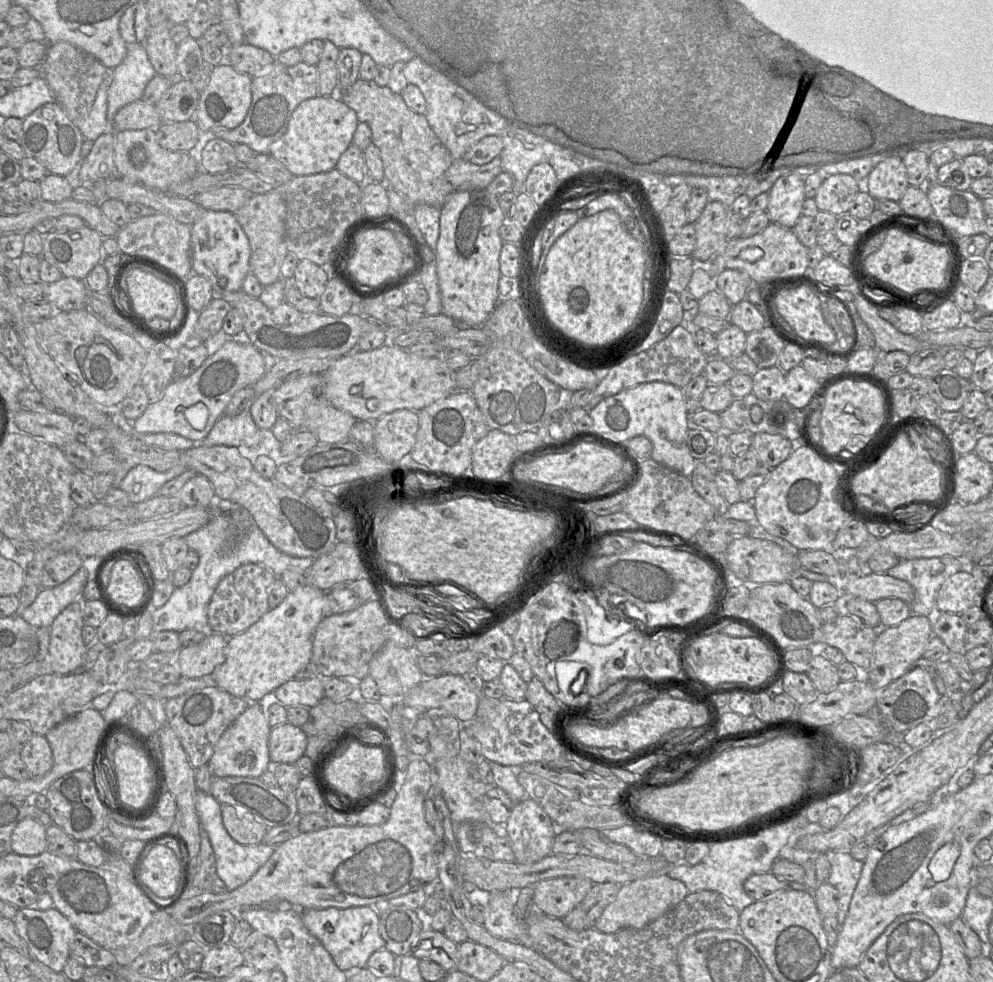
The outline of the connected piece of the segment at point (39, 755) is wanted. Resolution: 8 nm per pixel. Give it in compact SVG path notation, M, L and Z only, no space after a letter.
M33 735L18 752L31 777L42 777L53 766L53 753L44 735Z

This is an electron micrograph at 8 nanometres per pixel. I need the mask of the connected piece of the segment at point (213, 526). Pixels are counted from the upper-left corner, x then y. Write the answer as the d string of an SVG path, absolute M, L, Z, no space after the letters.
M216 505L212 506L212 516L209 522L184 537L190 550L199 555L199 563L193 570L189 582L175 588L169 600L160 608L152 611L152 634L160 631L175 631L177 633L193 629L205 636L212 635L207 618L210 599L218 583L228 574L244 564L256 564L269 569L279 577L289 567L309 570L315 558L292 557L280 552L266 538L260 528L252 524L241 528L232 523L230 516L222 512Z

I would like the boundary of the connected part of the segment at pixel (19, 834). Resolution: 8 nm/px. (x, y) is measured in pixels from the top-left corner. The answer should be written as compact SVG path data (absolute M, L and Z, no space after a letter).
M26 818L14 828L10 852L34 856L47 851L46 826L37 819Z

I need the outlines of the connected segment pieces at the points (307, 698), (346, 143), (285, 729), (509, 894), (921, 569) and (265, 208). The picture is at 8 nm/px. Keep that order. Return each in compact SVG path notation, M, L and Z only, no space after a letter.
M321 677L291 679L274 692L276 700L286 708L294 706L314 707L324 697L324 680Z
M330 95L306 99L293 111L285 133L269 147L269 153L294 176L328 172L351 145L358 126L357 115L341 98Z
M288 722L273 727L268 741L271 763L295 763L305 754L306 745L307 736L301 727Z
M520 889L491 892L487 904L487 917L484 928L493 936L519 941L527 933L525 918L514 914L514 906L519 898Z
M945 555L900 560L886 573L908 582L914 588L912 614L933 617L936 613L936 596L941 585L948 577L967 567L964 559Z
M279 190L256 194L234 215L250 243L250 273L257 277L263 287L274 283L280 278L280 266L288 254L284 241L286 205L283 195Z

